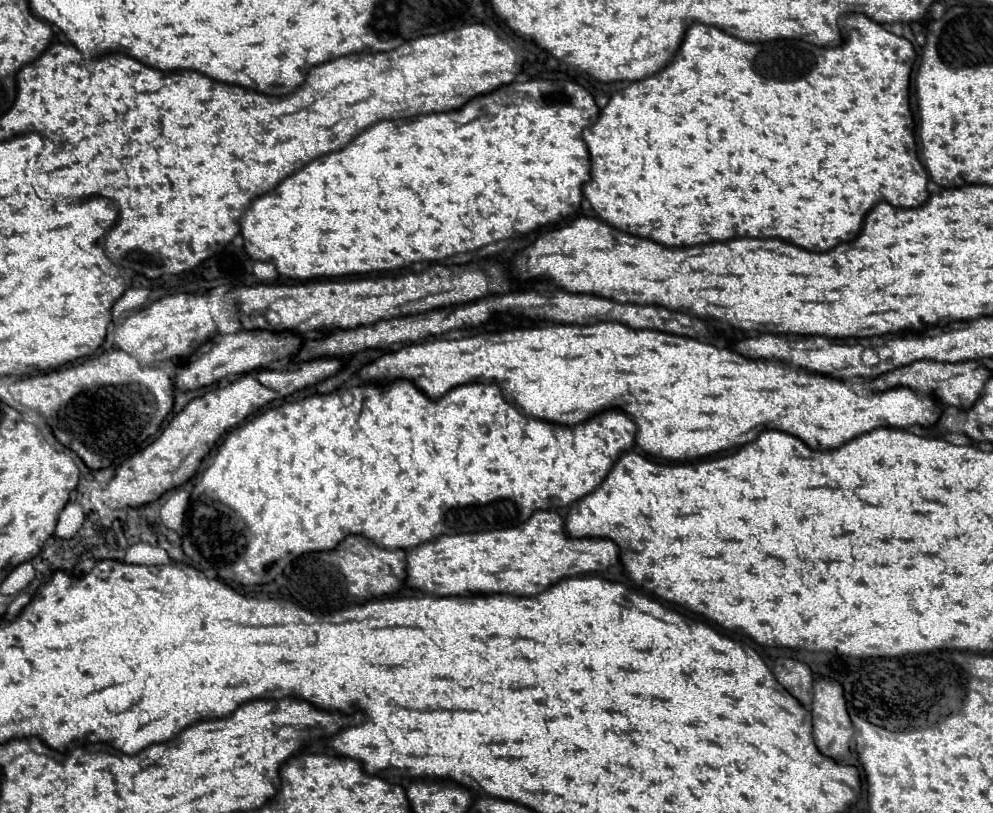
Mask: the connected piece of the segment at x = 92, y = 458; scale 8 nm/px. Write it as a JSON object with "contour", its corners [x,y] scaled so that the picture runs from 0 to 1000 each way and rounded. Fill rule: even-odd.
{"contour":[[[112,428],[80,450],[29,462],[11,475],[13,487],[39,504],[57,541],[76,554],[84,568],[100,578],[118,566],[132,563],[148,551],[158,536],[166,514],[176,502],[176,467],[162,450],[148,450],[136,438]]]}

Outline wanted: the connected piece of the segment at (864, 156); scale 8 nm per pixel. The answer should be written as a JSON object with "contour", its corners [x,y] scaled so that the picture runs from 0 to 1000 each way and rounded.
{"contour":[[[869,17],[853,22],[853,49],[843,59],[819,57],[811,49],[776,49],[776,52],[750,52],[730,42],[722,32],[698,30],[692,47],[676,81],[660,93],[637,101],[633,108],[621,113],[613,130],[607,133],[601,153],[587,160],[587,172],[595,189],[597,219],[589,226],[587,239],[604,271],[611,276],[664,298],[668,303],[702,303],[714,298],[730,298],[736,293],[787,293],[811,308],[835,308],[845,298],[857,298],[865,290],[871,266],[885,246],[893,246],[903,256],[921,256],[936,244],[936,216],[925,197],[923,153],[915,130],[917,89],[921,64],[915,49],[893,39],[887,30]]]}

